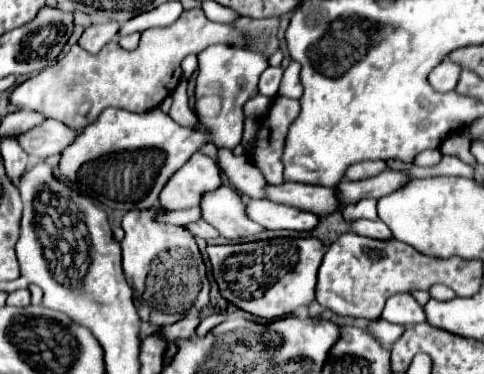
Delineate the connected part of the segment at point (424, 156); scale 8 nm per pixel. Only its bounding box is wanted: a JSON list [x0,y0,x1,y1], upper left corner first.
[413,149,441,167]

